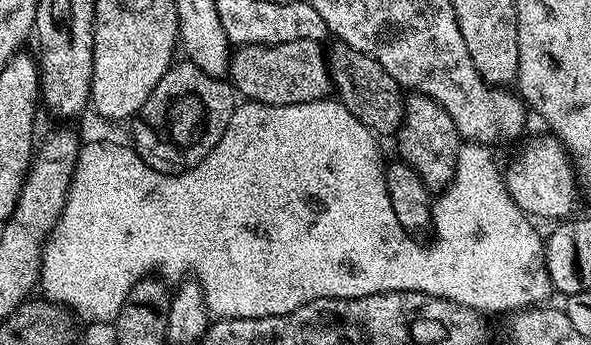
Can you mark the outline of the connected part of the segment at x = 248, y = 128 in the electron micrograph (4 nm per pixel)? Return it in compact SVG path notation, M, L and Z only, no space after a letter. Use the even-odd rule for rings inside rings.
M328 97L319 100L309 101L303 104L281 105L280 107L271 107L268 104L261 104L252 101L243 101L236 106L235 111L229 117L229 125L225 129L225 133L221 137L221 141L217 141L217 145L213 145L213 149L207 156L200 161L196 167L188 167L186 171L177 171L168 173L166 170L158 167L150 167L137 152L134 146L123 143L87 143L84 142L79 148L79 156L75 162L75 172L71 178L71 184L67 190L67 200L63 206L63 212L59 214L57 225L52 229L51 235L47 239L46 245L43 247L43 264L39 270L39 283L41 284L42 294L50 299L52 303L62 303L64 307L71 308L74 311L77 307L91 307L91 311L99 311L99 315L103 318L99 321L100 324L107 325L119 318L119 310L124 301L127 300L127 294L130 293L132 287L136 287L142 279L148 278L152 273L158 273L164 280L174 281L182 280L184 277L190 276L192 273L194 278L201 285L203 296L207 299L207 309L212 316L220 319L236 319L237 317L273 317L274 315L284 315L293 309L297 309L301 305L305 305L314 299L356 299L357 297L369 297L370 295L380 295L381 293L389 293L390 291L416 291L425 295L432 295L437 299L448 299L453 303L464 303L466 307L472 307L475 311L482 311L490 313L490 311L507 311L506 313L513 313L518 309L525 307L534 307L536 305L543 305L548 302L547 299L553 295L553 288L551 285L551 278L547 272L547 262L545 261L545 253L547 252L545 246L544 236L539 236L539 231L534 227L532 220L528 214L523 212L513 201L513 197L507 192L507 187L504 183L504 176L501 174L501 167L495 164L495 159L491 156L492 148L482 143L473 143L470 141L464 142L459 148L459 160L455 166L455 177L449 184L449 192L451 191L451 251L415 251L415 243L412 236L401 225L401 221L397 221L397 213L393 213L393 205L389 205L389 193L387 192L387 177L385 174L385 159L379 156L380 140L376 134L371 132L368 128L353 117L353 114L340 101Z

